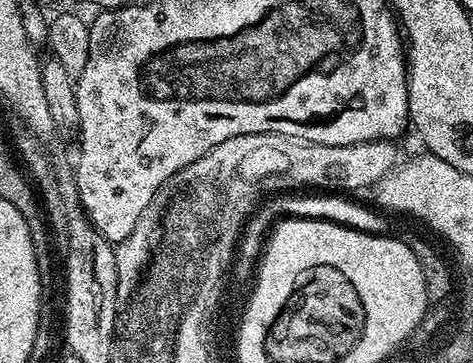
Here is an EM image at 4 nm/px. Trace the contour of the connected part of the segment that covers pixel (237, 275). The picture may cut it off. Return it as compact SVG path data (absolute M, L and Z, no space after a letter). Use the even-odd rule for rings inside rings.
M273 194L262 199L257 209L249 215L241 230L241 239L237 241L237 251L231 265L231 276L239 283L248 285L254 279L267 243L271 229L283 220L330 220L332 224L343 224L346 228L355 228L358 232L373 232L381 220L373 212L368 212L361 204L352 204L341 194Z

